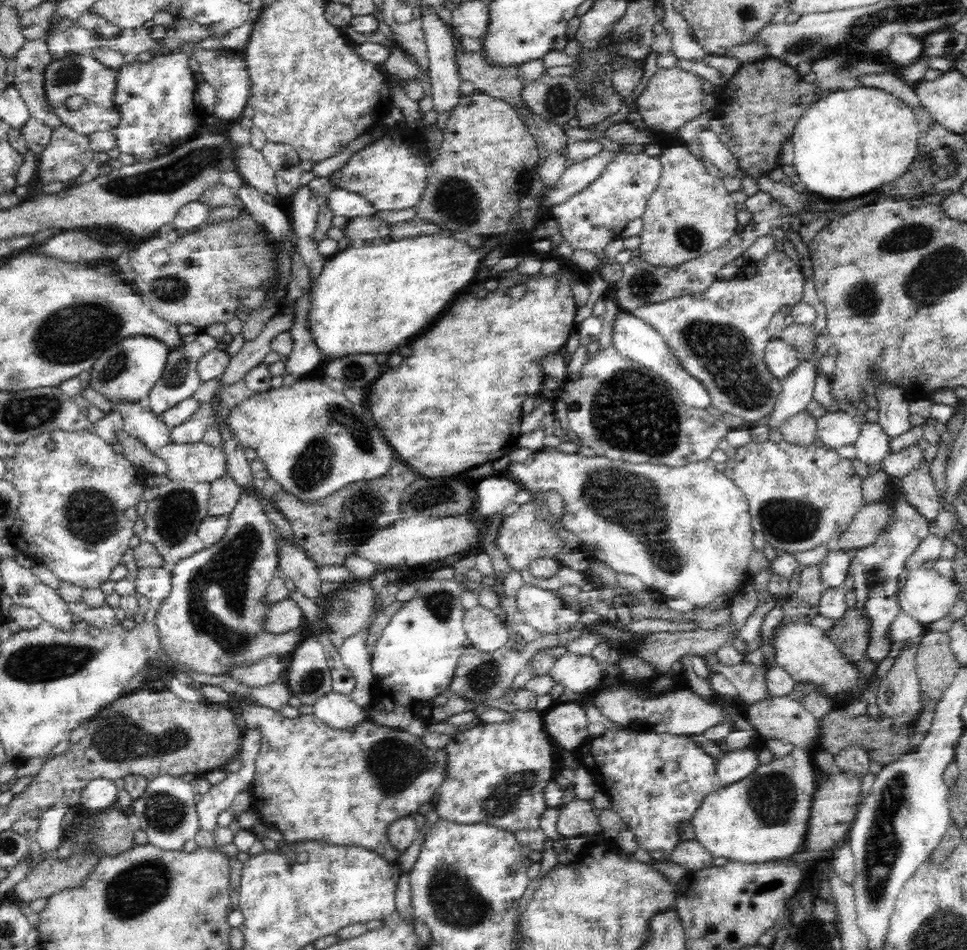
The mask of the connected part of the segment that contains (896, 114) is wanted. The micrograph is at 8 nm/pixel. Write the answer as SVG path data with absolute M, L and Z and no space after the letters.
M856 87L840 90L813 102L797 119L793 135L793 165L810 194L821 198L856 198L868 194L880 184L888 184L900 178L917 157L919 126L913 109L883 89Z

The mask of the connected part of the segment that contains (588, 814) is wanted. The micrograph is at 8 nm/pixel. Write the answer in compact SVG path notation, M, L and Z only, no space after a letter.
M575 796L571 802L561 807L557 829L562 838L571 838L584 834L589 836L593 833L602 832L598 816L592 809L592 801L580 800Z

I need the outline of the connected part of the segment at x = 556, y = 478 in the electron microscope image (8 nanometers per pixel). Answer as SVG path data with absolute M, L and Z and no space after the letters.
M543 448L534 452L530 464L513 463L509 469L511 470L511 479L529 490L530 496L536 496L543 490L556 491L562 496L562 499L566 501L566 514L557 517L557 522L562 525L562 528L576 534L582 543L582 547L587 546L588 550L594 555L594 563L602 565L608 575L619 572L620 574L631 574L638 577L646 588L660 590L664 596L670 596L670 599L682 598L694 604L695 607L704 606L704 604L712 602L714 598L723 596L728 588L732 588L732 590L736 588L736 592L740 592L740 588L746 586L744 572L746 572L746 578L751 578L751 574L748 572L748 560L750 560L751 552L754 550L753 534L755 531L752 529L752 516L750 515L750 509L748 509L746 497L743 490L736 486L732 478L728 479L723 472L716 469L716 463L710 458L690 462L686 466L674 467L660 463L630 463L622 460L610 460L604 455L586 457L579 453L570 454L555 448Z

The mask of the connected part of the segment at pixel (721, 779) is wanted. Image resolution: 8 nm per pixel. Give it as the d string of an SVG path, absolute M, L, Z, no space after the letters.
M749 747L729 751L717 759L718 787L730 786L754 772L759 765L758 748Z

